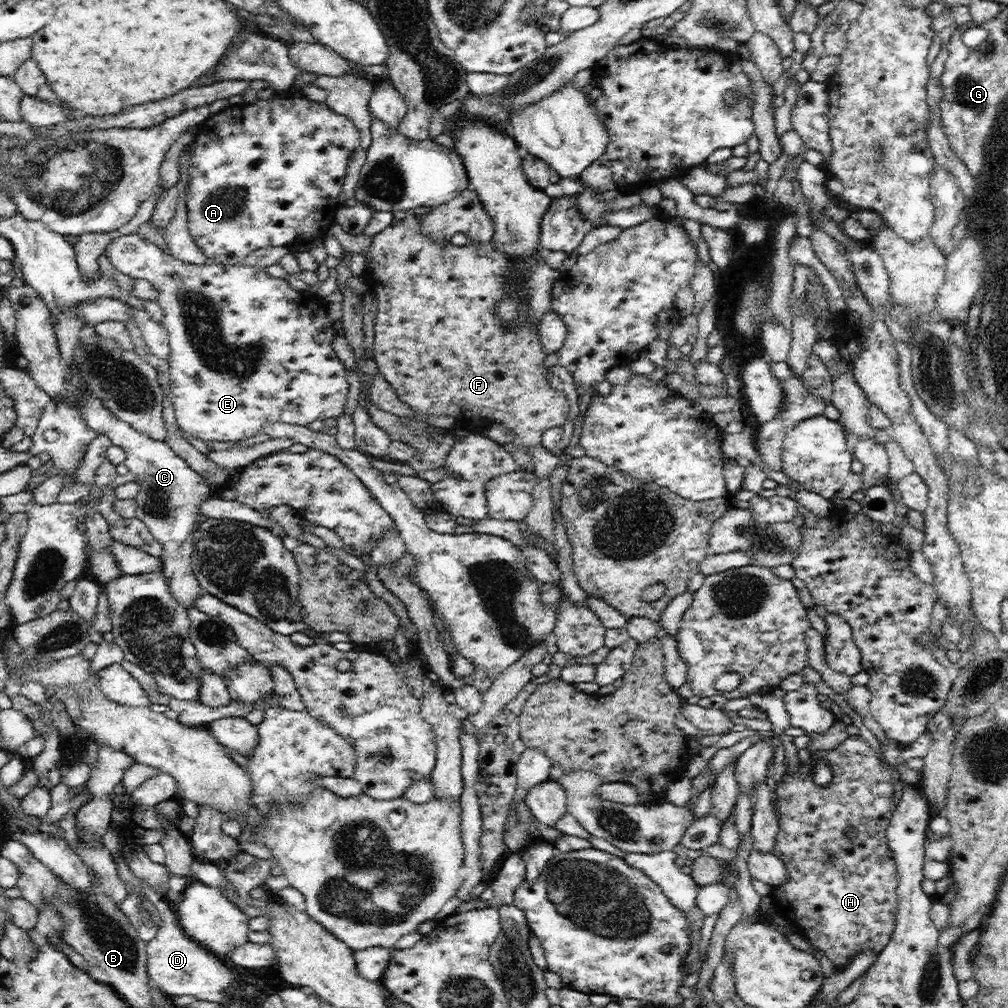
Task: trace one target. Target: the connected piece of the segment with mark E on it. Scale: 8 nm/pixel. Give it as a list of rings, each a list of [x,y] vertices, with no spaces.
[[[130,233],[114,240],[107,248],[106,255],[116,270],[120,270],[120,272],[134,278],[146,279],[156,289],[157,294],[154,300],[158,302],[163,310],[164,317],[161,323],[168,333],[171,350],[169,364],[170,401],[178,424],[177,427],[184,433],[208,444],[212,444],[214,441],[237,442],[262,432],[267,423],[274,424],[279,422],[280,424],[308,427],[316,420],[336,420],[345,410],[347,395],[349,394],[349,385],[344,376],[346,366],[339,359],[334,348],[334,341],[337,337],[337,332],[333,325],[334,320],[328,316],[324,300],[319,298],[314,291],[295,290],[286,279],[270,275],[266,267],[250,266],[245,262],[235,265],[223,265],[214,261],[204,263],[184,262],[174,258],[168,252],[164,252],[164,250],[151,243],[148,239],[140,238],[138,233]]]

